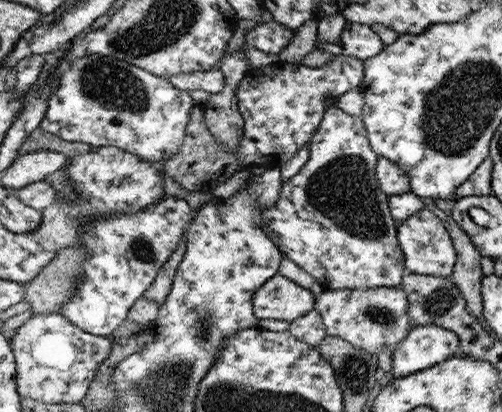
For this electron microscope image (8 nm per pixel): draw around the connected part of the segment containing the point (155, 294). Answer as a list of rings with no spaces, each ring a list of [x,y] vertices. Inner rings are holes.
[[[186,238],[179,239],[178,248],[172,253],[169,260],[163,265],[150,285],[150,288],[144,292],[145,299],[153,300],[162,305],[166,302],[167,296],[171,289],[171,284],[182,258],[186,254]]]

